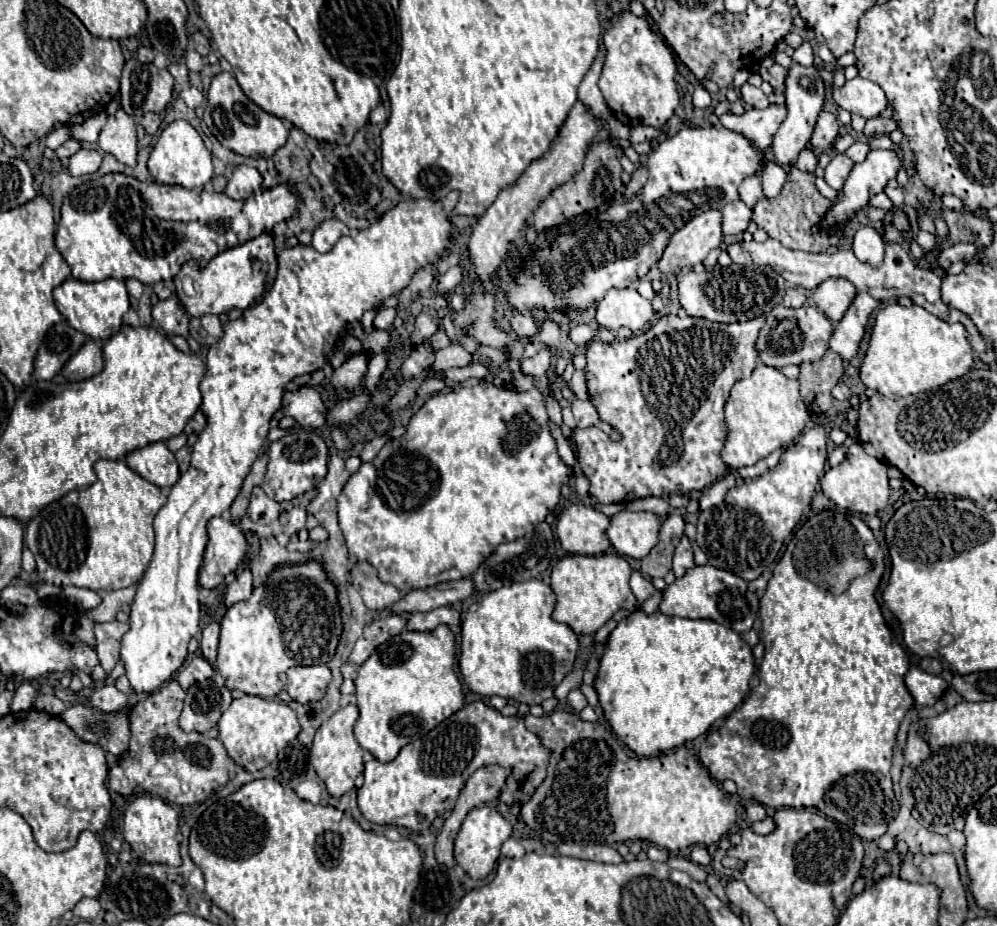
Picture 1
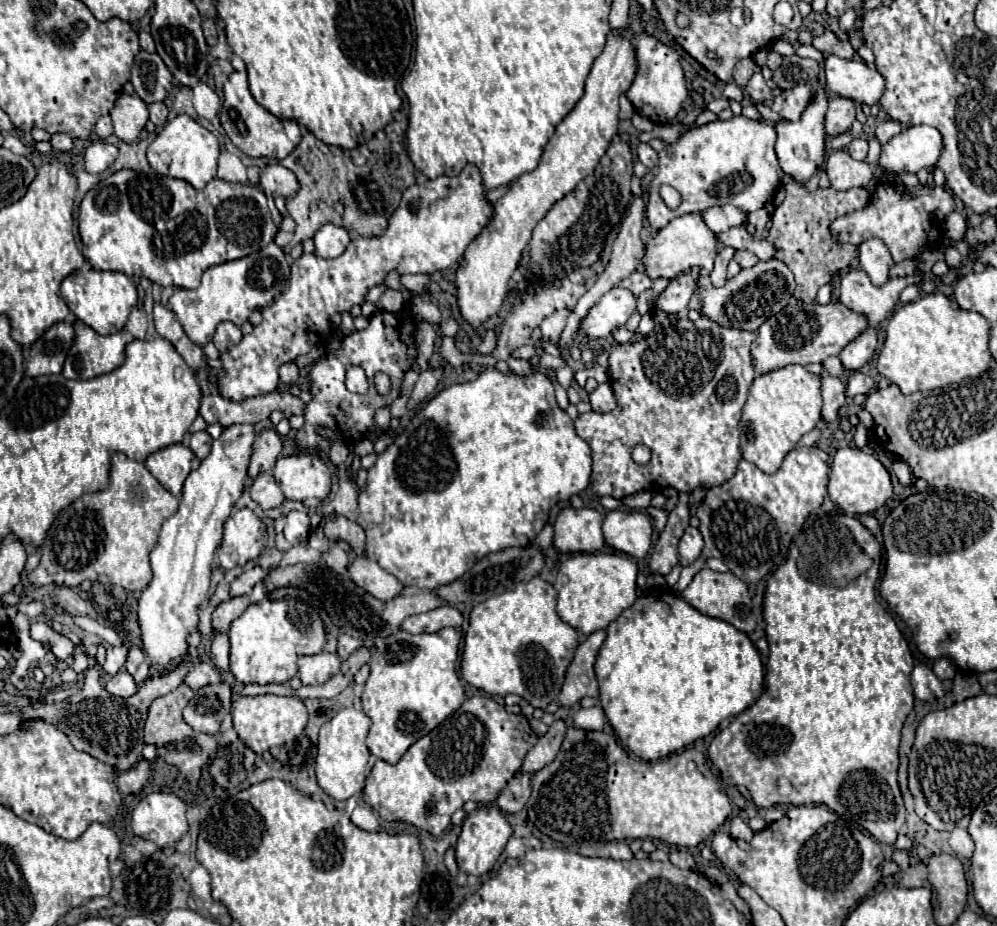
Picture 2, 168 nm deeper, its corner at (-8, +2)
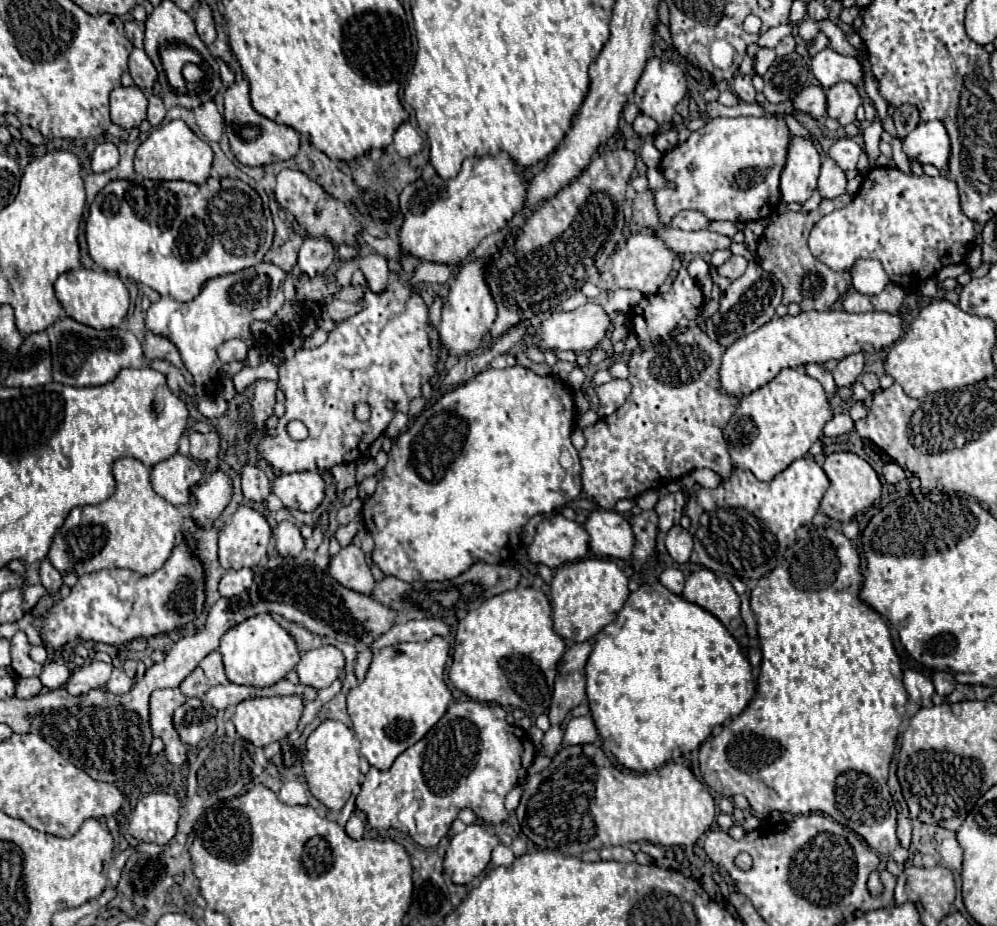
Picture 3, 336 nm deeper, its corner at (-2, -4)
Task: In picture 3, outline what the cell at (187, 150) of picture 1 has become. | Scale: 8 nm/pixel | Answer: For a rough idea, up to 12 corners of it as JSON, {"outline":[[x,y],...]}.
{"outline":[[182,120],[156,128],[134,170],[204,184],[214,152]]}

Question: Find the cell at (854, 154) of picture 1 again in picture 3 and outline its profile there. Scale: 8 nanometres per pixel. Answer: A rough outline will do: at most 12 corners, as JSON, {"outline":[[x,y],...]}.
{"outline":[[852,138],[832,144],[828,154],[842,170],[854,170],[862,148]]}

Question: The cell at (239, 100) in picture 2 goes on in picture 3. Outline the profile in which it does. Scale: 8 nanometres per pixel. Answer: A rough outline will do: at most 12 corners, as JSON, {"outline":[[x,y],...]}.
{"outline":[[246,78],[224,92],[224,132],[244,166],[290,160],[300,134],[252,108]]}

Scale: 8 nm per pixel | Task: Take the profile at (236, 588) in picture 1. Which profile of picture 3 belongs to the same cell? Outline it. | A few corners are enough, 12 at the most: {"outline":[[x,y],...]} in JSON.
{"outline":[[230,570],[220,580],[220,596],[236,596],[252,584],[252,570]]}

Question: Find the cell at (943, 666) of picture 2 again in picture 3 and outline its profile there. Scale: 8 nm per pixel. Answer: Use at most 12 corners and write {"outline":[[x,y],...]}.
{"outline":[[934,672],[932,682],[940,696],[948,696],[954,686],[952,672]]}

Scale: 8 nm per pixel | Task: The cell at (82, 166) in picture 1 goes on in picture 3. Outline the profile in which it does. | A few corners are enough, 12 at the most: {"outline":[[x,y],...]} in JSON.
{"outline":[[98,144],[92,154],[92,170],[106,172],[118,164],[118,148]]}

